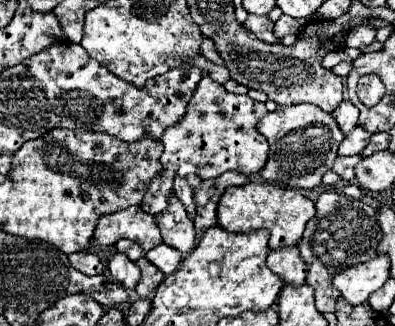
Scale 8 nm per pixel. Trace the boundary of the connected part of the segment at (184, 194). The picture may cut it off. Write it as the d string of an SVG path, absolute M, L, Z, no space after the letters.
M188 176L188 178L180 178L174 182L174 194L178 196L178 200L186 206L188 216L194 220L196 216L196 202L194 202L194 190L202 184L200 176Z

